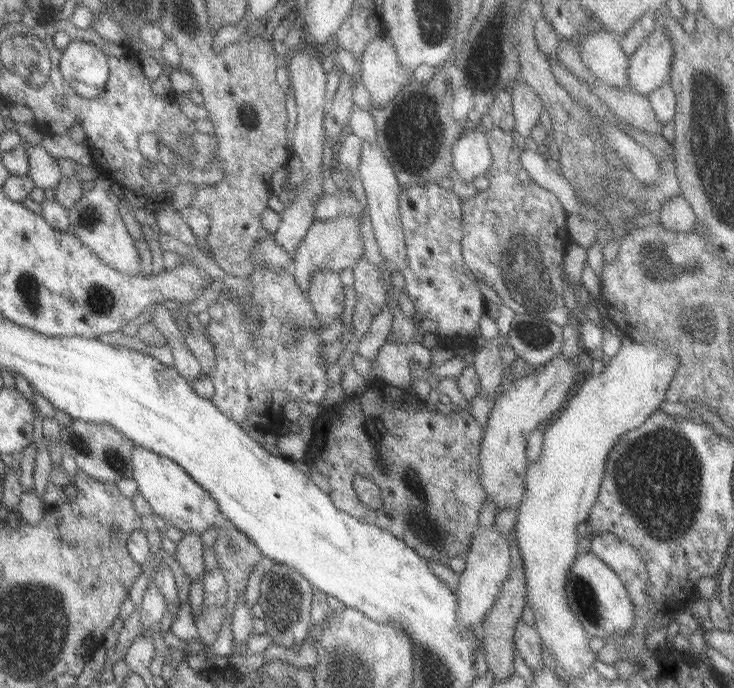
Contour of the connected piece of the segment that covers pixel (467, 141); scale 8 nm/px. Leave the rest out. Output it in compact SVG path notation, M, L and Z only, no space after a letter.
M481 125L462 133L451 150L452 169L462 180L473 182L492 165L492 153L485 128Z

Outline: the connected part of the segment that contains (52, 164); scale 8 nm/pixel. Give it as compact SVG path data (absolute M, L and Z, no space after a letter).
M44 144L30 146L26 145L30 179L36 188L54 191L62 178L57 159L47 153Z

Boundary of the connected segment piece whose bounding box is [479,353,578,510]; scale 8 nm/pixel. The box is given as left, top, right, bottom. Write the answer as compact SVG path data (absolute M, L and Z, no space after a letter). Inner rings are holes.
M556 354L546 364L535 368L528 376L517 379L508 386L495 401L489 413L487 426L480 444L480 482L486 491L488 501L497 504L499 510L521 504L525 489L527 460L527 436L533 430L542 428L555 418L566 404L566 396L578 376L578 359Z

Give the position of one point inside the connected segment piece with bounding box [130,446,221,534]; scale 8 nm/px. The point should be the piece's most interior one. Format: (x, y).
(171, 492)

